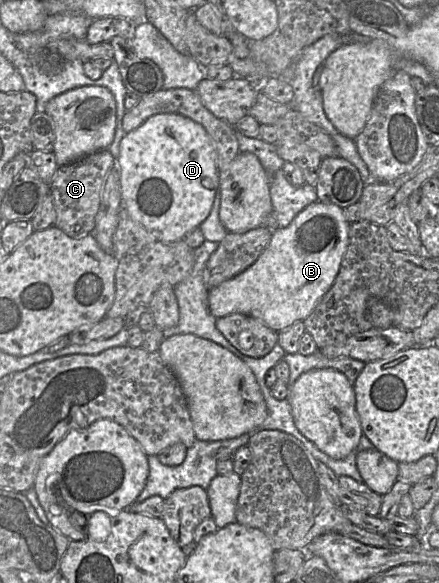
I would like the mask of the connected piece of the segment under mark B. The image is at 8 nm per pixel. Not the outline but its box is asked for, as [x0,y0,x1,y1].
[208,201,349,332]

